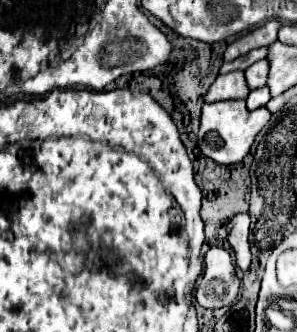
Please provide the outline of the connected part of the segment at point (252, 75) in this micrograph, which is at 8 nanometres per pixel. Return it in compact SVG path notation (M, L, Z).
M260 60L256 64L252 64L248 70L244 70L246 74L246 82L250 86L250 90L256 90L256 88L262 88L266 86L266 80L268 80L268 60Z

